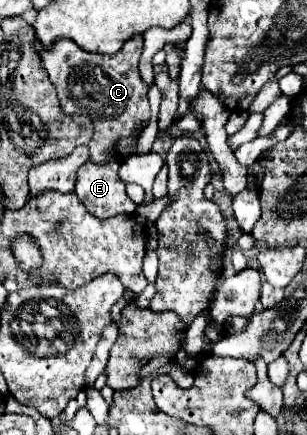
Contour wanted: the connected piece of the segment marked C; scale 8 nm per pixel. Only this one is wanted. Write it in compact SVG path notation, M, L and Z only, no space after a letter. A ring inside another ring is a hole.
M142 35L130 37L120 53L108 57L100 53L88 53L80 49L68 37L58 37L48 49L40 45L42 67L46 69L52 85L58 91L60 109L64 115L86 115L94 123L94 135L90 141L90 159L104 163L114 157L114 151L120 147L122 155L128 155L132 135L140 123L150 121L148 105L148 85L142 81L138 71L138 61L142 55Z

